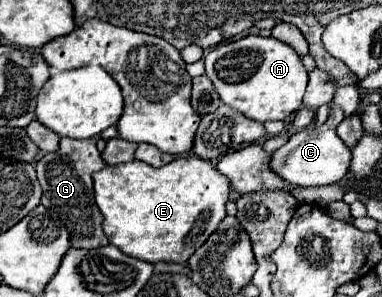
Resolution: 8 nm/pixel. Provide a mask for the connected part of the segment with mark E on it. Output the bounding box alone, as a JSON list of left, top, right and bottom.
[93,155,229,263]

